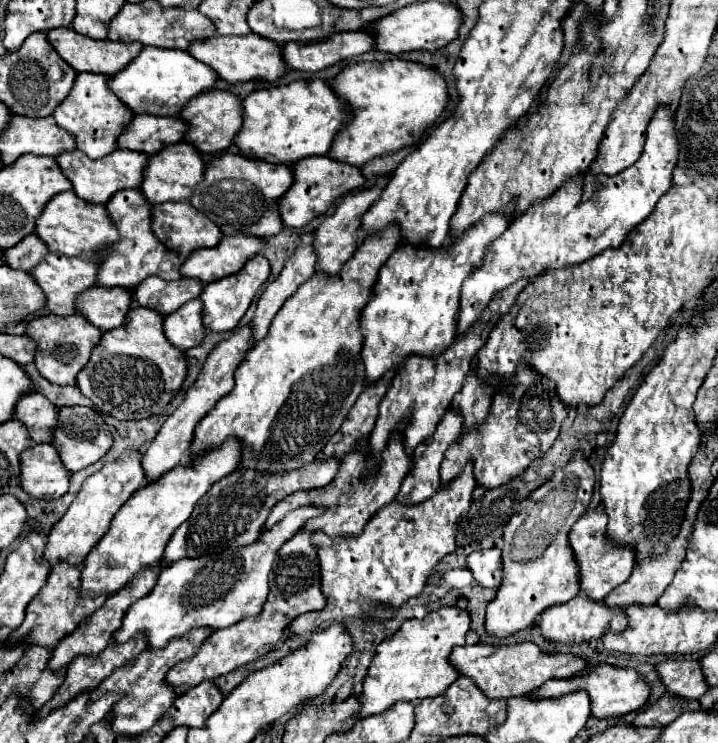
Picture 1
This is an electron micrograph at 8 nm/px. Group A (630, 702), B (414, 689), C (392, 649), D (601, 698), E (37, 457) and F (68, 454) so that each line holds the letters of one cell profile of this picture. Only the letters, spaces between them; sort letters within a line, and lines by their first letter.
A D
B C
E
F

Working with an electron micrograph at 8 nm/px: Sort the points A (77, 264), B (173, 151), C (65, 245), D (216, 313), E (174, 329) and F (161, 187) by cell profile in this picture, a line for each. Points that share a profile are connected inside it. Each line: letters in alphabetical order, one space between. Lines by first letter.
A
B F
C
D
E

